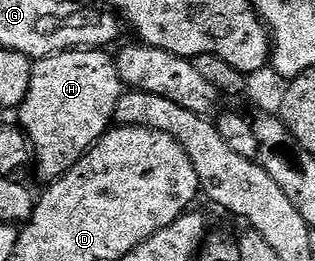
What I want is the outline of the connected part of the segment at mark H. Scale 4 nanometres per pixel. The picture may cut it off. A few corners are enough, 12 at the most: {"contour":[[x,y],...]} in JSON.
{"contour":[[105,50],[34,63],[19,127],[39,175],[69,172],[114,123]]}

